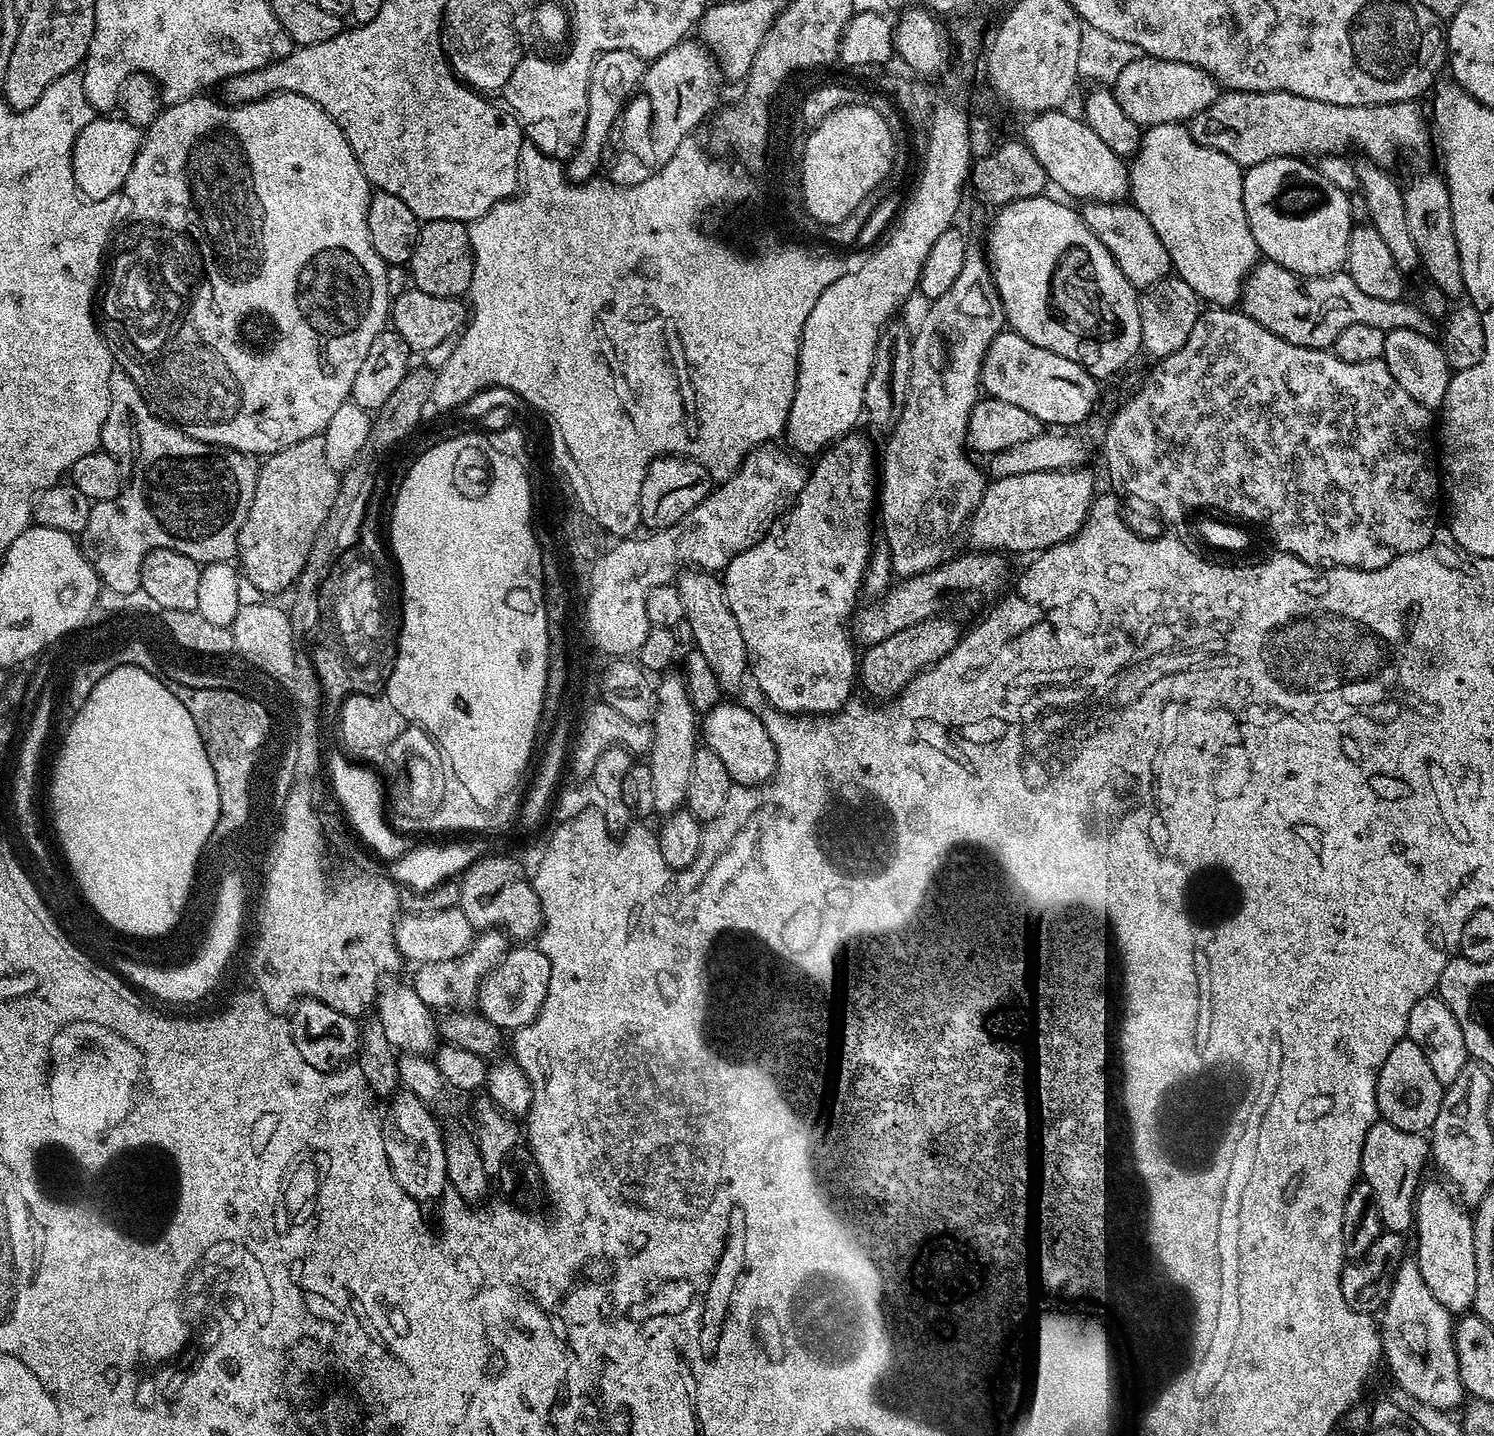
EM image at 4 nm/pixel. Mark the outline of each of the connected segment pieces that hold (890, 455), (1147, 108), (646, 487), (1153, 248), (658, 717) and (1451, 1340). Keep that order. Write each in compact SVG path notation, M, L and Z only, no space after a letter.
M976 246L969 247L966 262L962 262L962 271L954 286L927 307L928 313L921 318L920 329L915 330L911 337L912 369L908 391L899 420L891 429L892 437L884 448L884 456L882 452L882 471L878 476L878 522L884 526L882 536L892 551L893 573L900 578L928 572L953 555L952 543L956 535L965 531L988 488L985 473L976 469L975 462L971 460L973 457L966 451L968 423L974 406L982 398L980 371L986 350L998 333L1006 328L1002 298L992 277L992 267L988 264L987 255L981 249L979 252Z
M1145 55L1122 69L1122 74L1118 74L1116 79L1114 91L1118 102L1124 107L1126 114L1134 118L1136 124L1151 126L1191 121L1192 117L1215 102L1217 96L1221 95L1222 88L1209 72L1198 66Z
M660 454L646 470L640 495L640 522L645 529L659 530L674 526L712 493L714 481L696 460L679 454Z
M1088 202L1083 205L1082 215L1086 226L1110 250L1114 262L1118 262L1118 270L1126 274L1126 278L1138 290L1149 288L1160 277L1167 276L1172 272L1172 259L1162 246L1162 238L1154 234L1154 226L1146 222L1146 214L1142 214L1131 202L1113 202L1101 204L1099 202Z
M669 670L659 680L654 688L654 711L650 721L652 746L647 753L646 762L654 781L656 812L667 818L672 813L681 811L688 799L690 774L694 774L694 754L698 747L698 713L690 702L686 682L679 671Z
M1405 1259L1396 1269L1378 1327L1384 1362L1405 1395L1444 1411L1463 1403L1466 1393L1458 1374L1453 1315L1434 1298L1413 1259Z

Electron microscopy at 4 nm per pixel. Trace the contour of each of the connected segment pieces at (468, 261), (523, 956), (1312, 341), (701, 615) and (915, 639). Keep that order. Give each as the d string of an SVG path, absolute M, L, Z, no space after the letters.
M430 220L421 223L410 261L410 280L415 288L438 298L460 298L471 289L473 274L474 258L465 221Z
M532 946L509 947L501 964L480 983L478 1011L502 1030L524 1028L534 1022L550 986L550 958L543 947L528 947Z
M1264 258L1248 271L1238 308L1254 318L1258 326L1266 326L1270 334L1278 334L1278 338L1294 342L1294 346L1307 348L1331 349L1342 330L1359 324L1378 326L1383 332L1409 328L1423 336L1435 337L1437 321L1419 303L1407 304L1406 301L1401 298L1382 302L1382 298L1370 298L1370 294L1365 294L1344 270L1328 276L1299 276L1297 272L1286 270L1286 266Z
M684 570L679 573L674 586L682 598L686 628L692 631L695 651L705 656L721 689L725 693L734 691L743 682L744 676L746 680L749 675L750 661L742 630L738 630L738 622L734 614L730 614L721 577L703 570Z
M933 618L923 620L906 630L898 630L898 634L890 634L877 644L867 645L858 660L858 680L872 697L880 702L888 702L899 696L900 690L907 686L919 672L932 667L960 641L962 628L952 618Z

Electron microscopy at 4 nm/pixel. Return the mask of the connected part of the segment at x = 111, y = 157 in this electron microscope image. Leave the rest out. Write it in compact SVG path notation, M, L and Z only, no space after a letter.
M100 114L78 134L72 151L74 182L86 200L105 200L123 189L140 149L142 132L132 121L116 114Z

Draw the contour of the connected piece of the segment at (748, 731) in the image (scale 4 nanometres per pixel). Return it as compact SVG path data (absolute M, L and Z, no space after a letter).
M721 702L713 706L702 720L702 740L722 758L722 766L726 766L733 785L754 788L767 784L776 773L776 747L763 719L740 704Z

